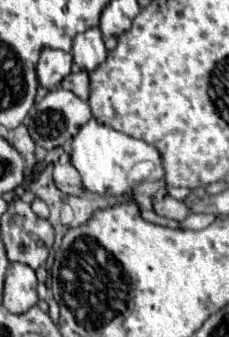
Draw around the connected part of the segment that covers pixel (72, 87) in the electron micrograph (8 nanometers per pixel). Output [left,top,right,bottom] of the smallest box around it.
[62,72,90,100]

